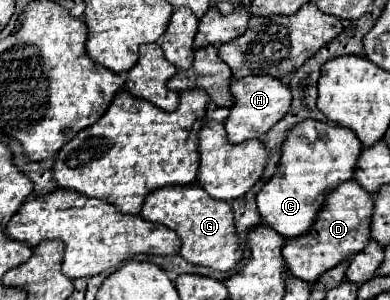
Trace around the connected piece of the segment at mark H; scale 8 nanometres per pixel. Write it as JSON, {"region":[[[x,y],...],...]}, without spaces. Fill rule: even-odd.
{"region":[[[253,75],[253,77],[237,79],[231,83],[231,93],[235,97],[235,105],[231,107],[231,115],[225,121],[227,137],[231,143],[243,143],[253,137],[263,137],[275,123],[279,123],[287,115],[291,107],[289,83],[269,75]]]}

